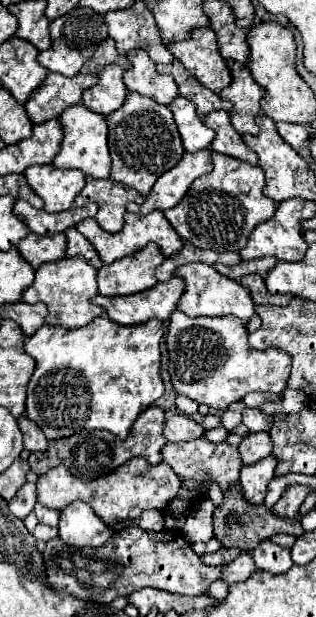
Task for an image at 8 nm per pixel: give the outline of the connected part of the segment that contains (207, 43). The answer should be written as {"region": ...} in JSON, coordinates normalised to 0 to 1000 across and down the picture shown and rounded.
{"region":[[[649,44],[649,47],[617,47],[611,60],[598,66],[560,66],[547,73],[535,73],[541,86],[554,89],[554,96],[566,96],[598,115],[604,122],[642,135],[649,141],[661,141],[680,151],[699,151],[718,138],[731,138],[731,115],[718,112],[718,99],[699,92],[693,86],[693,73],[687,73],[687,57],[674,47]]]}

